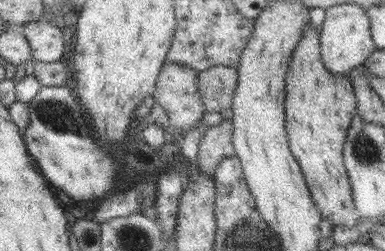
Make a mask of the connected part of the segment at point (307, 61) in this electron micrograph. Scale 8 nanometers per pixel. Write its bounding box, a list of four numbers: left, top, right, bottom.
[285,23,359,227]

